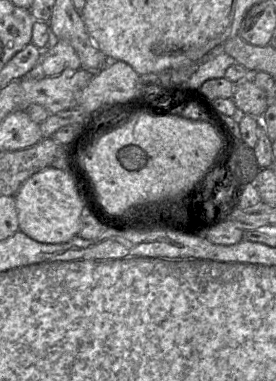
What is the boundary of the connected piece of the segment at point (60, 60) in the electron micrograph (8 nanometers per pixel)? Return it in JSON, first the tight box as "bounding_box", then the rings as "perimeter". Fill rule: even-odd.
{"bounding_box":[40,39,81,76],"perimeter":[[[52,39],[47,49],[42,50],[40,63],[45,76],[55,76],[66,70],[81,68],[81,60],[75,49],[60,39]]]}

